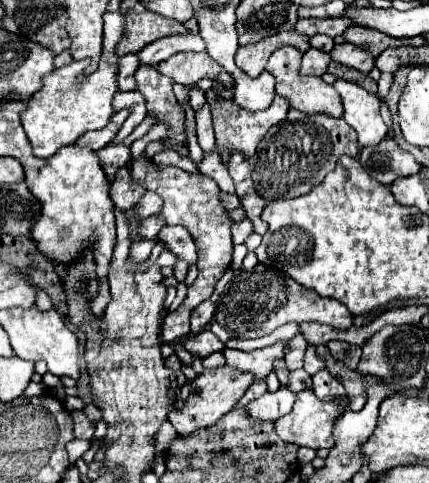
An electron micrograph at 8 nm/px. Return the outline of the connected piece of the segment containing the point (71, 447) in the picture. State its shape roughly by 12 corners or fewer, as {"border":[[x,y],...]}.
{"border":[[74,438],[66,450],[70,465],[90,448],[89,440]]}

